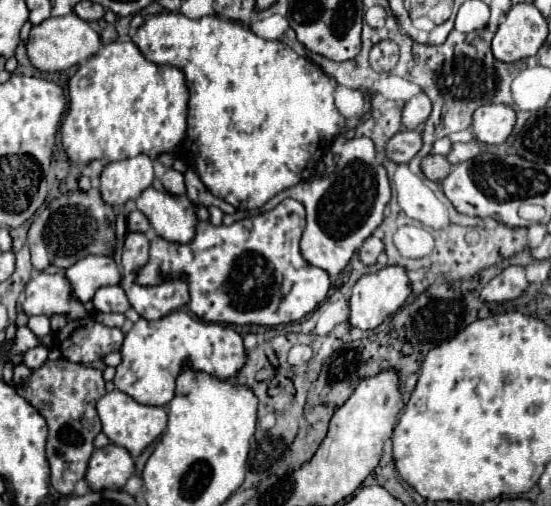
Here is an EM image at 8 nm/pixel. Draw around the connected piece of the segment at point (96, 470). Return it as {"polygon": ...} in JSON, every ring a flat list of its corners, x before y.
{"polygon":[[109,443,103,449,95,449,85,479,91,489,99,487,123,487,135,473,135,461,125,447]]}

